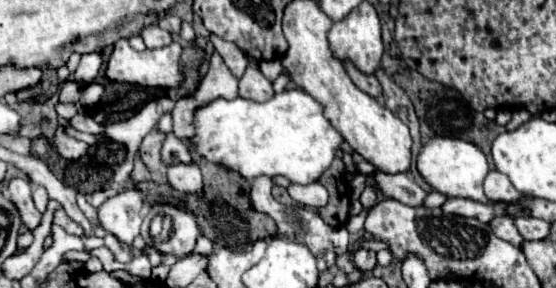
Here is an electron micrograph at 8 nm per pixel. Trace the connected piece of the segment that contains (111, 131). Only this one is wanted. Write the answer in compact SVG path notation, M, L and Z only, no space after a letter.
M170 97L154 99L154 101L146 103L138 115L128 119L128 123L120 121L120 123L112 123L112 125L102 125L102 131L110 139L126 143L128 145L128 155L132 159L136 155L144 135L158 123L158 119L166 111L172 111L172 107L174 107L174 101Z

